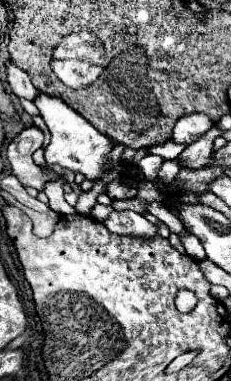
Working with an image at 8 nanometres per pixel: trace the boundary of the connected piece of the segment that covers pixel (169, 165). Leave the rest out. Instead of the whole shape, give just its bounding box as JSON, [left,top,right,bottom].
[157,161,181,185]

